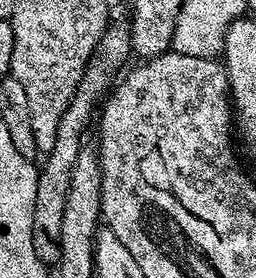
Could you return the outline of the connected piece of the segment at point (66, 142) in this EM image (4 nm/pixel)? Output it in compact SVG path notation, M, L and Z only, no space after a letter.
M108 22L103 35L99 38L99 43L95 46L94 54L83 70L83 76L73 97L67 103L65 113L61 113L61 125L57 125L57 137L53 140L53 149L46 152L44 159L47 160L44 161L43 167L41 163L38 168L37 201L33 205L33 249L44 261L50 261L50 259L55 261L59 257L61 217L65 213L65 197L69 193L73 165L77 165L77 157L85 149L83 134L86 133L90 123L92 126L97 115L97 108L112 86L111 75L118 76L120 74L119 66L127 58L132 58L132 55L130 26L126 22Z

